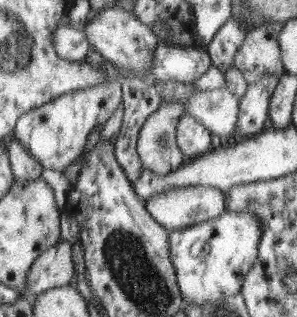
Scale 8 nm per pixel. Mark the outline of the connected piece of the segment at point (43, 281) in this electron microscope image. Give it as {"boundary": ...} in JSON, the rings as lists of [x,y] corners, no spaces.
{"boundary":[[[66,240],[49,247],[33,263],[29,275],[26,275],[26,288],[29,295],[36,295],[57,287],[68,286],[74,277],[72,262],[72,244]]]}

